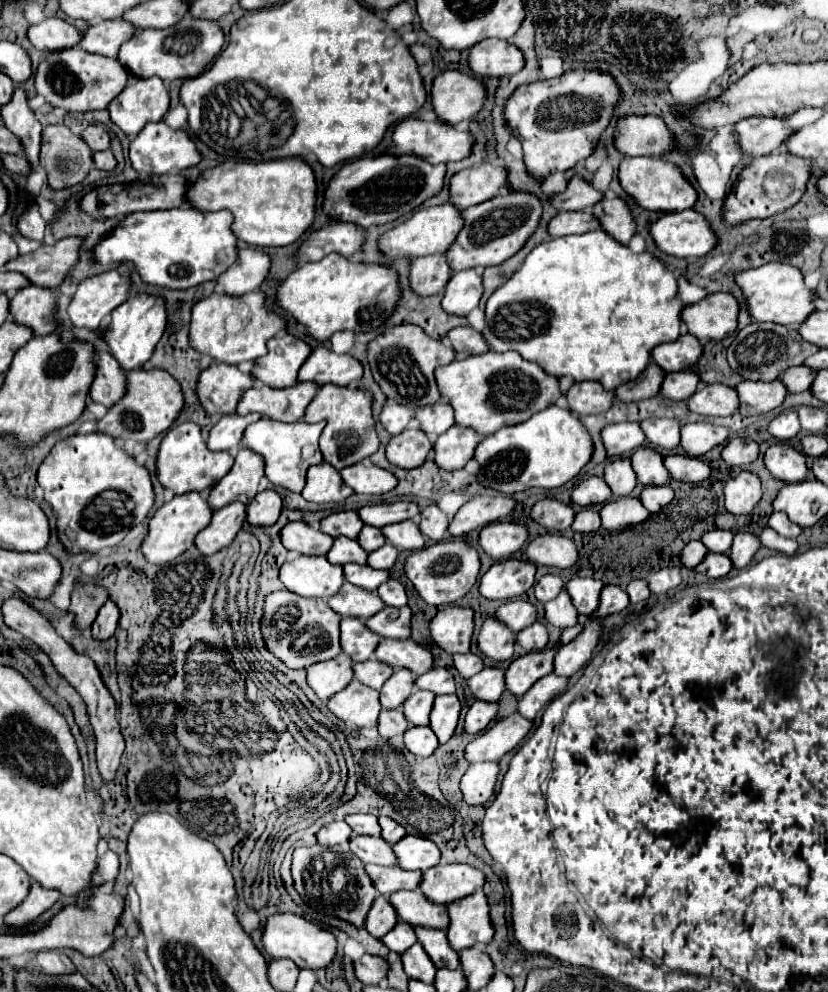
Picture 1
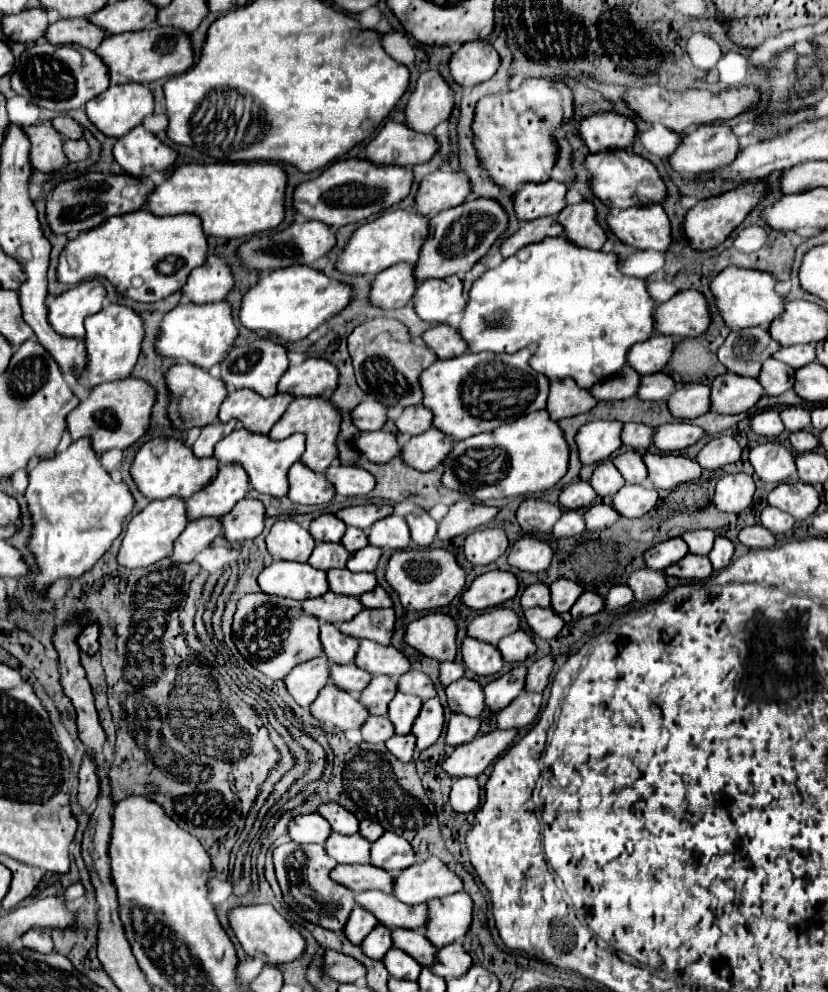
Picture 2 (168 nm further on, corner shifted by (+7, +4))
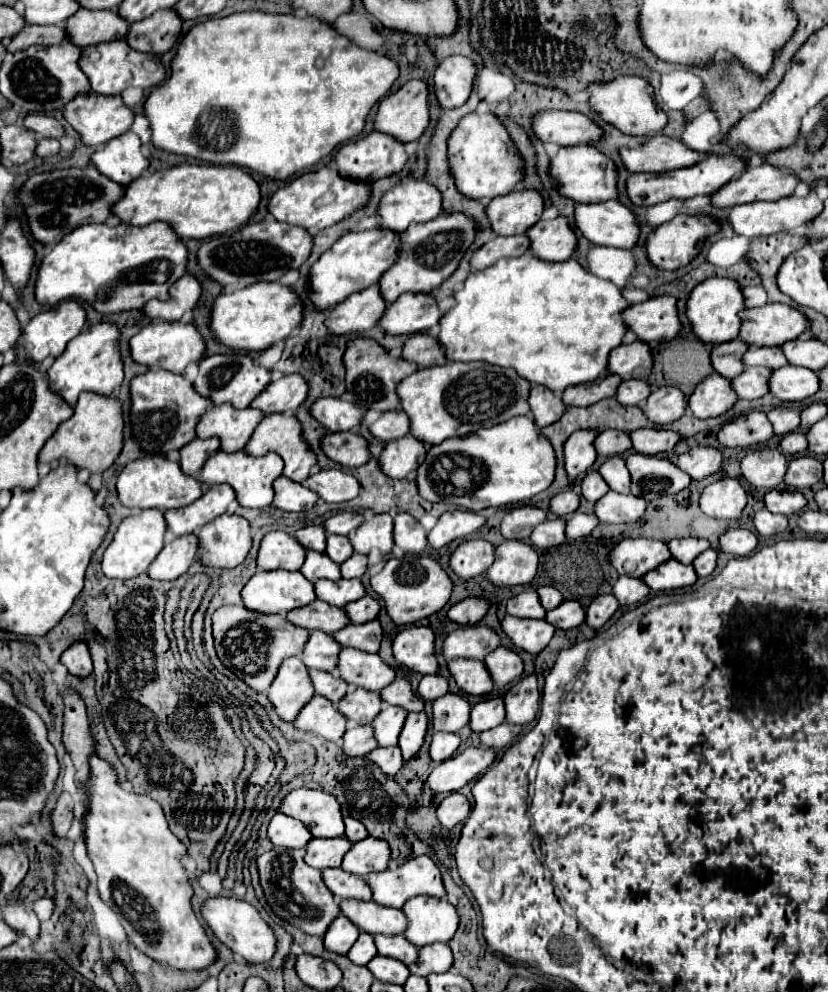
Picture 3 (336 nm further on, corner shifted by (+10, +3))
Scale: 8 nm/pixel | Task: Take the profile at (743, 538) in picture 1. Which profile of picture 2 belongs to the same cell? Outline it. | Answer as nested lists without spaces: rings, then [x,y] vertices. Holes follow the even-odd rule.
[[[716,537],[716,543],[712,547],[712,553],[708,553],[708,559],[710,559],[712,567],[718,571],[718,569],[724,569],[730,563],[732,553],[734,553],[732,541],[728,541],[726,537]]]

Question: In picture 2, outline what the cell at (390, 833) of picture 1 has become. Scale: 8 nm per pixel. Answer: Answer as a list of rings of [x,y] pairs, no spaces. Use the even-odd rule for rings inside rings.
[[[360,821],[360,831],[358,831],[362,837],[366,837],[368,841],[376,841],[384,829],[378,825],[378,823],[372,823],[372,821]]]

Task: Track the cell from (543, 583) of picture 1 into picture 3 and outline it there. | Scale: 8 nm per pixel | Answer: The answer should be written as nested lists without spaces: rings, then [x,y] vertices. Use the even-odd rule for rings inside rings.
[[[525,590],[507,602],[507,614],[517,618],[545,618],[547,610],[535,590]]]

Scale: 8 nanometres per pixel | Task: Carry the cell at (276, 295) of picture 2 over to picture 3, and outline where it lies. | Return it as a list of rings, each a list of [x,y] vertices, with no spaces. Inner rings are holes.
[[[255,282],[215,300],[211,328],[217,340],[229,348],[267,350],[275,342],[285,340],[295,328],[299,328],[301,320],[303,304],[299,302],[299,294],[291,286],[277,282]]]

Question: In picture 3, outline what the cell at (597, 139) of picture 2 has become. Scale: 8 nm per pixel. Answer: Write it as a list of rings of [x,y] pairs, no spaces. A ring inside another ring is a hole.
[[[547,110],[535,114],[533,132],[545,144],[557,146],[577,146],[577,144],[593,144],[603,136],[603,130],[587,116],[579,112],[563,112],[563,110]]]

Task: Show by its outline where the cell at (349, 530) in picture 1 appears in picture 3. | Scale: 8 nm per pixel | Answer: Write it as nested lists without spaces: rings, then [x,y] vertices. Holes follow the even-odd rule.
[[[305,526],[295,532],[295,538],[307,548],[307,550],[317,550],[325,552],[327,546],[327,532],[323,526]]]

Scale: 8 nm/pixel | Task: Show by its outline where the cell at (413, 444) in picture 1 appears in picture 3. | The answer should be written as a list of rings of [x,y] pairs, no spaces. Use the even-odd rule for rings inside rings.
[[[355,432],[327,434],[323,438],[323,450],[329,458],[349,468],[363,466],[373,458],[369,450],[369,442]]]

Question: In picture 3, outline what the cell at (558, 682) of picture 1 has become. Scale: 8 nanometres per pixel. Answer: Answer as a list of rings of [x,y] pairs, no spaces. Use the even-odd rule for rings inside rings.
[[[501,724],[497,728],[491,728],[491,730],[485,730],[481,732],[481,744],[483,746],[493,746],[497,750],[501,748],[507,748],[509,744],[515,742],[515,738],[525,730],[525,726],[515,726],[515,724]]]

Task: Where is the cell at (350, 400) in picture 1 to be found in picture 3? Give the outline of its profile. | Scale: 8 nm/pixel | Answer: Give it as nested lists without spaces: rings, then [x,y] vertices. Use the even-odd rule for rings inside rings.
[[[267,414],[267,418],[263,418],[253,432],[253,438],[247,442],[245,452],[253,456],[277,452],[285,460],[285,476],[295,482],[305,482],[309,478],[309,470],[317,464],[317,456],[303,438],[303,424],[299,422],[299,418],[295,418],[295,414]]]

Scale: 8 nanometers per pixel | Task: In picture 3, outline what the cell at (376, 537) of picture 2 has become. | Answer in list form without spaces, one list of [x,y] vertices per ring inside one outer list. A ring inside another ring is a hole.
[[[375,514],[361,528],[355,530],[351,544],[355,552],[369,554],[371,548],[379,548],[383,554],[391,554],[393,542],[393,518],[391,514]]]

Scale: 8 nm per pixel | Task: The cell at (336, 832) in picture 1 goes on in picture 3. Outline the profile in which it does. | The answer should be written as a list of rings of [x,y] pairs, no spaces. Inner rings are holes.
[[[281,812],[273,816],[267,834],[275,846],[283,846],[283,848],[303,848],[313,838],[303,822]]]

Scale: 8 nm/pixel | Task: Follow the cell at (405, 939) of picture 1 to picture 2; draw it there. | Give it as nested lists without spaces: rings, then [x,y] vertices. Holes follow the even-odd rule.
[[[376,925],[360,945],[364,955],[370,959],[382,959],[390,947],[392,947],[392,937],[384,925]]]

